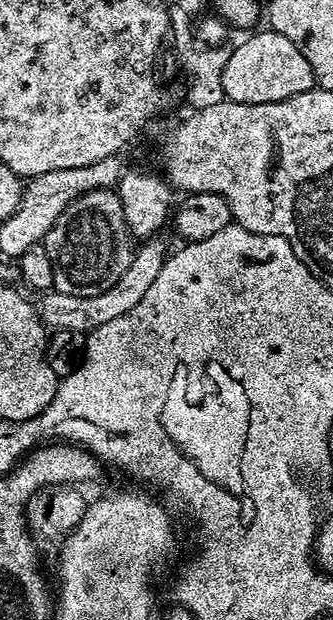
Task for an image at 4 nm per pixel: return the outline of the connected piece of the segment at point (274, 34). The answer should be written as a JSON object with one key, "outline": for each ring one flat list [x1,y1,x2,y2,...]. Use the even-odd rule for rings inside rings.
{"outline":[[263,29,264,31,257,30,255,33,257,35,252,35,249,39,244,39,240,44,233,46,230,51,230,59,226,64,226,69,223,70,222,74,222,89,224,90,224,97,227,102,230,103,273,103,274,101,286,101,290,97,298,97,298,93,306,93,307,91,312,90,313,87,317,86,316,78,314,77,314,69,310,69,310,61,306,61,306,57,302,57,302,53,298,50,298,45,294,45,294,41,289,41,287,37,282,37,282,33,278,33,277,31,271,29]]}

